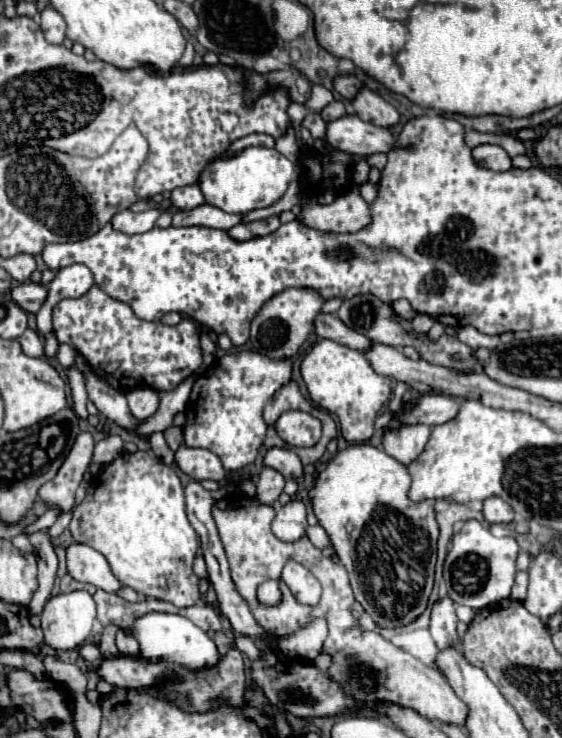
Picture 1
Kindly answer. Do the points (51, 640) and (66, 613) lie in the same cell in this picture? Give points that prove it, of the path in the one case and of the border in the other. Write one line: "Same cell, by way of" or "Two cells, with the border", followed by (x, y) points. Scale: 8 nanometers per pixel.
Same cell, by way of (61, 627)

